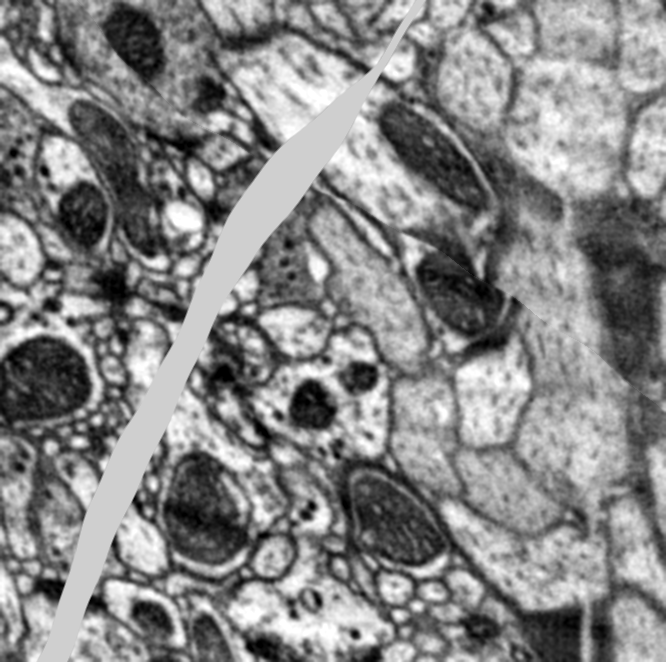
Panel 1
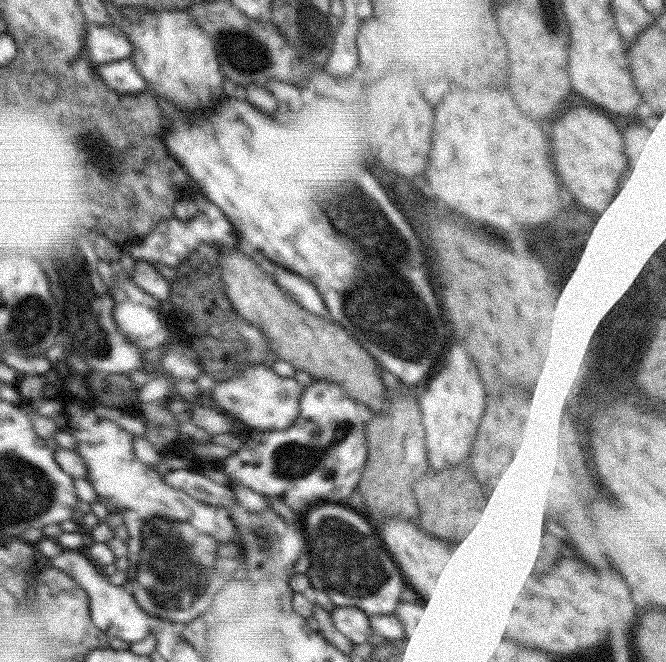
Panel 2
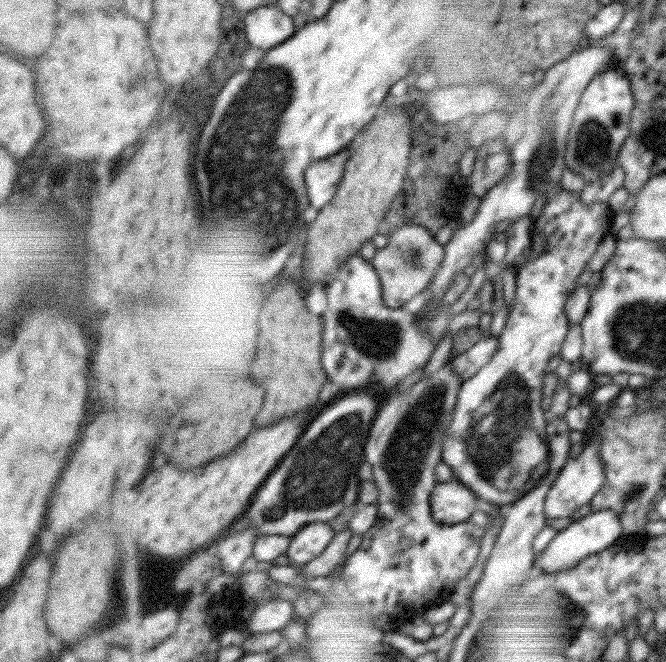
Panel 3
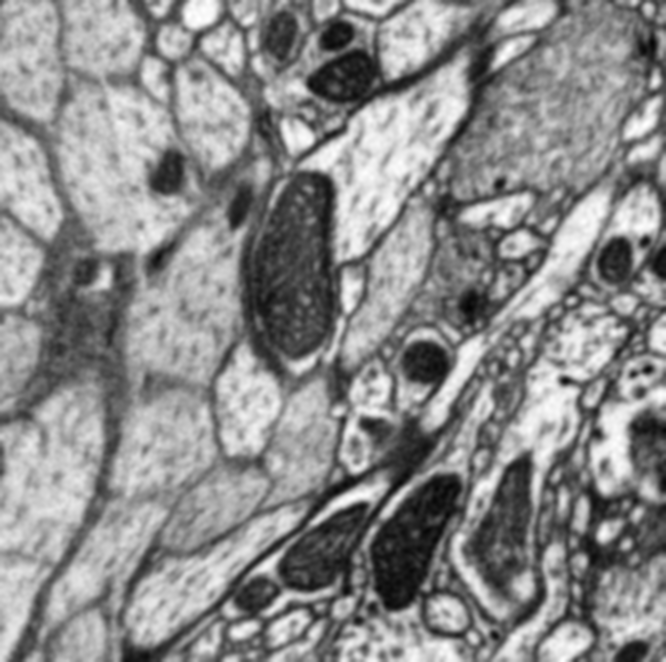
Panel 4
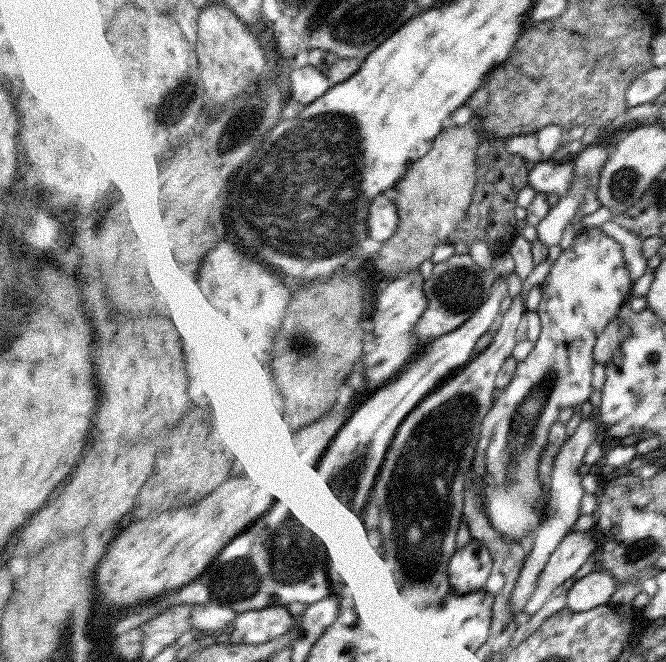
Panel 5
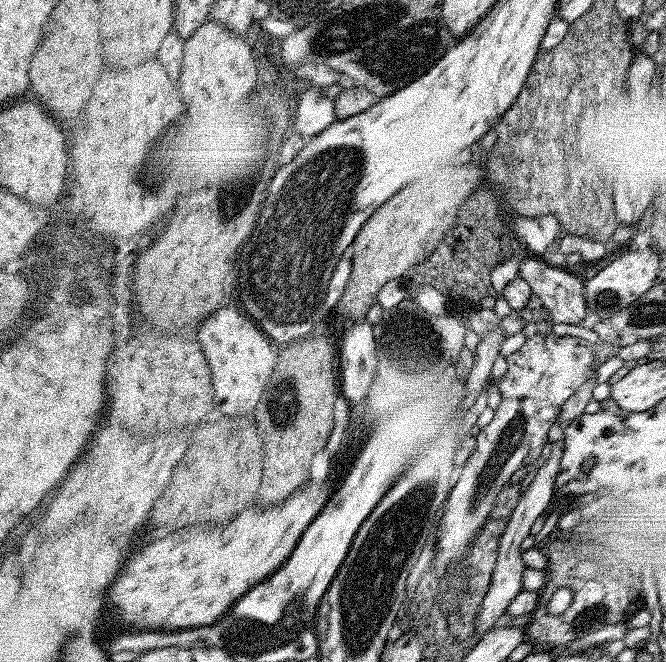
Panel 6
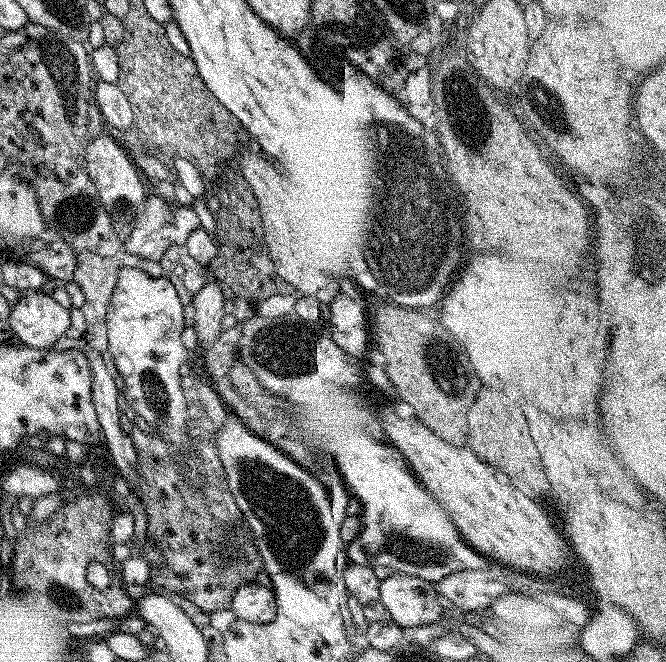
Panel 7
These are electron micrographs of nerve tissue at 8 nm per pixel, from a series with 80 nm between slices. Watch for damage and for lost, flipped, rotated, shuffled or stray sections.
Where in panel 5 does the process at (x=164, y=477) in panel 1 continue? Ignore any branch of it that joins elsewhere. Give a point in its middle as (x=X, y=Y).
(x=583, y=288)

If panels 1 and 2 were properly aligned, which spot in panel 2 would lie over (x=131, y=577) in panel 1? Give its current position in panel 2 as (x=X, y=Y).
(x=113, y=644)

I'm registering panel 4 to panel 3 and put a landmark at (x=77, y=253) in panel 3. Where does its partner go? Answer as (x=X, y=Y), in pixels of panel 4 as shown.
(x=105, y=355)

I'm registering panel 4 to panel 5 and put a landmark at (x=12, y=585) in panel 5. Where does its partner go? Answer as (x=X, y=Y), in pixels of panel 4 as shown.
(x=48, y=642)

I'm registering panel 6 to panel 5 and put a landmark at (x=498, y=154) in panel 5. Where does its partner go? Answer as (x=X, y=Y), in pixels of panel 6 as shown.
(x=479, y=217)

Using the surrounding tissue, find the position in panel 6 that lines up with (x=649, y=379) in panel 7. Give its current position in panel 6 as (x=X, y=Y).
(x=59, y=376)

